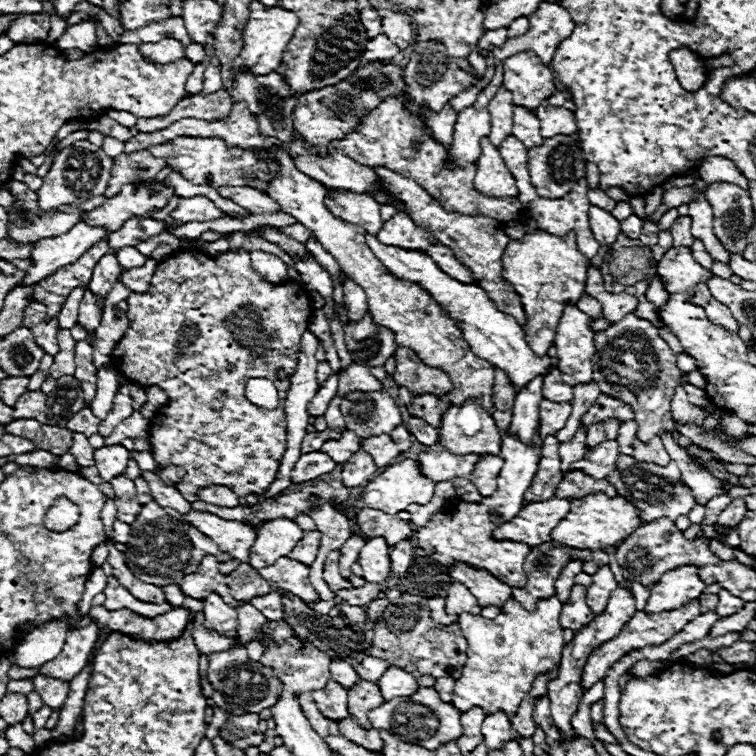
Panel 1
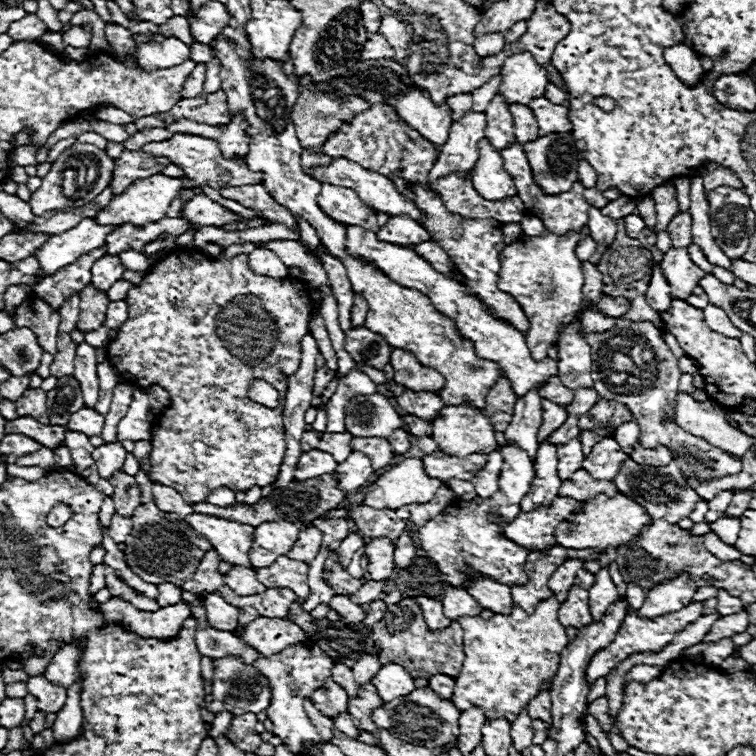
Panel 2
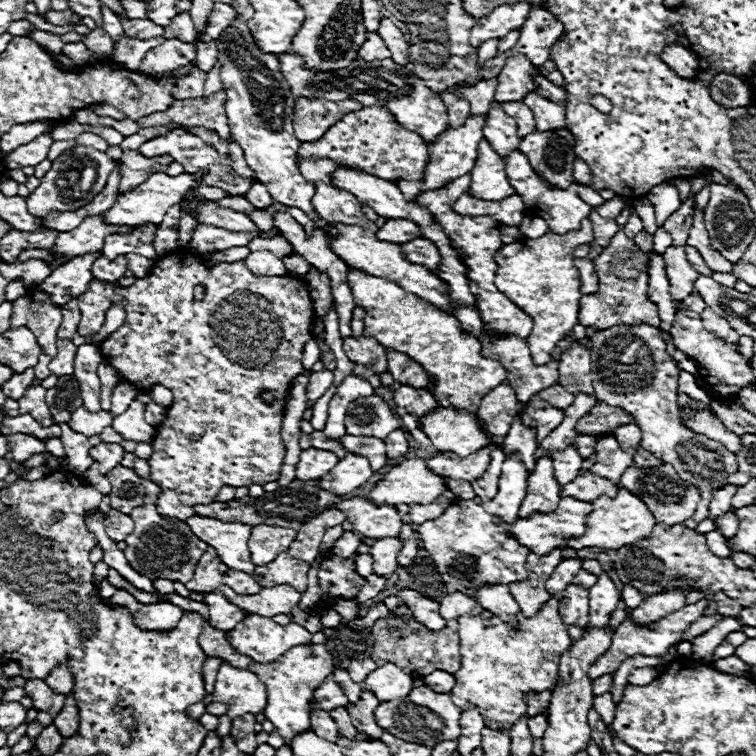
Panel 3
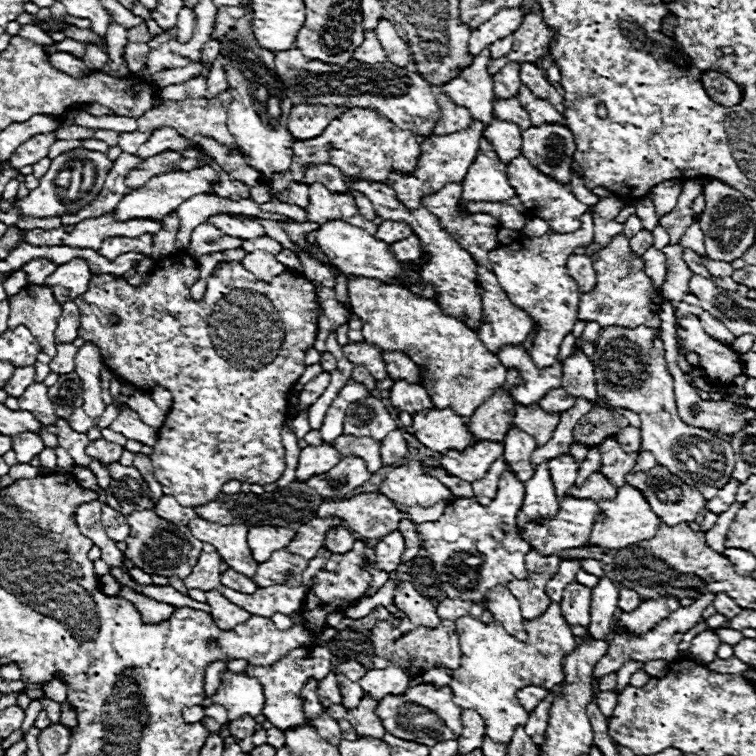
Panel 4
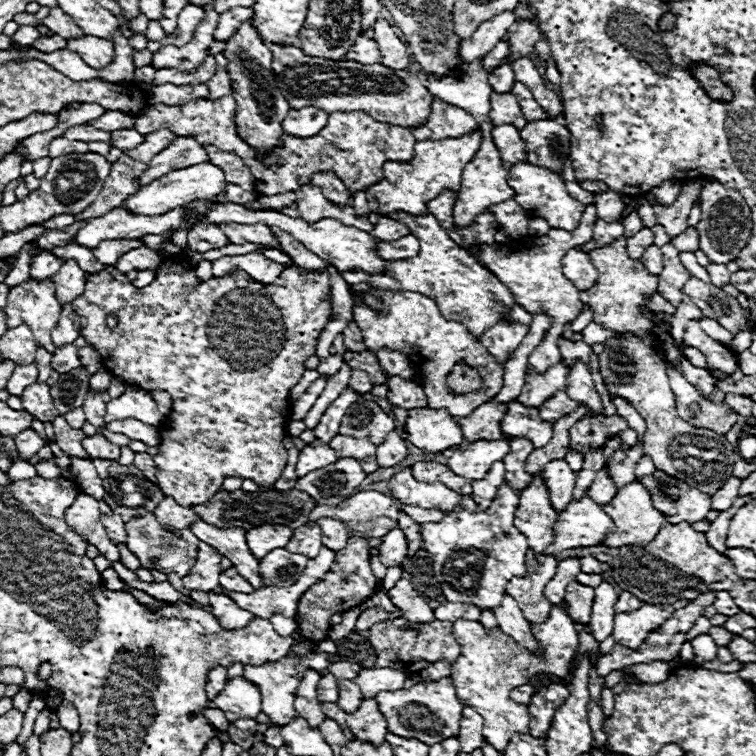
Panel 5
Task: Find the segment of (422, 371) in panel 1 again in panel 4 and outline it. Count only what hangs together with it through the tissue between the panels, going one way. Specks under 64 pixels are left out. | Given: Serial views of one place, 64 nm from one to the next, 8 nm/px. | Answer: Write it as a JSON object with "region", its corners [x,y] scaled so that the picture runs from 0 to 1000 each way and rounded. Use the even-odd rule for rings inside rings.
{"region":[[[505,466],[505,476],[511,476],[511,492],[519,503],[537,503],[542,508],[556,508],[556,487],[532,466]]]}

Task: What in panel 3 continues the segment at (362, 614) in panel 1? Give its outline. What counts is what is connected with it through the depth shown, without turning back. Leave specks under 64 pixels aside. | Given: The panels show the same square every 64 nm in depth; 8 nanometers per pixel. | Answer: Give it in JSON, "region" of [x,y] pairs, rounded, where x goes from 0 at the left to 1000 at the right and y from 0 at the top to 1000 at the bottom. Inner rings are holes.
{"region":[[[447,791],[440,796],[440,806],[452,815],[454,823],[474,817],[472,803],[474,800],[468,794]]]}

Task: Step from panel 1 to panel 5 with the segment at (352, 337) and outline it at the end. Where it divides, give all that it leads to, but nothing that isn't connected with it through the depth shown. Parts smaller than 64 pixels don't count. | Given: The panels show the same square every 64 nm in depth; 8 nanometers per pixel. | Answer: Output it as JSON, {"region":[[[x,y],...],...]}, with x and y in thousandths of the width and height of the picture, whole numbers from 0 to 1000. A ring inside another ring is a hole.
{"region":[[[487,463],[487,466],[481,466],[481,468],[471,468],[471,466],[455,466],[455,471],[452,471],[452,476],[466,487],[466,489],[481,489],[481,492],[487,492],[487,497],[489,497],[489,505],[497,511],[497,508],[508,508],[511,505],[511,495],[505,492],[505,487],[503,487],[503,481],[500,481],[500,476],[497,476],[497,468],[492,466],[492,463]]]}

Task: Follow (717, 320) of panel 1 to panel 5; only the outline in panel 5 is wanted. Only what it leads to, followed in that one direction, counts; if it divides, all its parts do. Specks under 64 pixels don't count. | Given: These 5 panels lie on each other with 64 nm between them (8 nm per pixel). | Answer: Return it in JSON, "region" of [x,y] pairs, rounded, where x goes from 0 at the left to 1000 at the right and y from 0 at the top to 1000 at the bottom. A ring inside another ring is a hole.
{"region":[[[929,418],[929,423],[926,423],[926,434],[939,444],[939,447],[944,447],[944,450],[950,450],[950,452],[955,452],[955,455],[966,455],[968,452],[968,442],[960,437],[960,434],[955,434],[947,423],[939,423],[939,421],[934,421],[934,418]]]}

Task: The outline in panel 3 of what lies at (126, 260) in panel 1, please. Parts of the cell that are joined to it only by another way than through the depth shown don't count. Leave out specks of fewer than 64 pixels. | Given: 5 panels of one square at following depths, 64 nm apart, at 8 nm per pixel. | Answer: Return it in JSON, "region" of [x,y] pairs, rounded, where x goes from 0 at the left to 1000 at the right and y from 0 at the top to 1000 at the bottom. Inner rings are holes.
{"region":[[[169,339],[169,354],[177,360],[180,368],[190,368],[204,352],[204,344],[193,344],[188,339]]]}

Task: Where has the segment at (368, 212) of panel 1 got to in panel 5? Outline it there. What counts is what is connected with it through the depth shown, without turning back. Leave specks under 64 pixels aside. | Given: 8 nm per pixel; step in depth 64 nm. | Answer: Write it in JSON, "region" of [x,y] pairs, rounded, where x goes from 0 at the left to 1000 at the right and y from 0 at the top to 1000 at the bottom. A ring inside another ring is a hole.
{"region":[[[402,243],[394,251],[378,254],[373,259],[347,259],[347,262],[341,262],[341,270],[349,275],[362,275],[362,278],[370,278],[376,272],[392,272],[392,278],[397,280],[397,286],[405,294],[418,294],[426,288],[442,288],[442,291],[452,291],[452,296],[479,302],[481,307],[489,307],[495,302],[495,296],[489,296],[484,288],[474,286],[468,280],[468,275],[463,275],[463,272],[450,275],[450,272],[437,270],[426,259],[426,251],[421,246],[413,246],[413,243]]]}

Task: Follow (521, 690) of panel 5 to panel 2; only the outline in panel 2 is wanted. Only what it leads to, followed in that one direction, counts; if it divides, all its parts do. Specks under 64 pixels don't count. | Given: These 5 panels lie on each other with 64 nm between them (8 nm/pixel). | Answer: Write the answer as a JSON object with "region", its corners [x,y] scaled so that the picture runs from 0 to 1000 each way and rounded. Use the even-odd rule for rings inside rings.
{"region":[[[717,913],[712,921],[706,921],[698,929],[698,942],[701,942],[704,950],[714,950],[728,963],[728,955],[730,955],[730,947],[728,947],[728,915]]]}

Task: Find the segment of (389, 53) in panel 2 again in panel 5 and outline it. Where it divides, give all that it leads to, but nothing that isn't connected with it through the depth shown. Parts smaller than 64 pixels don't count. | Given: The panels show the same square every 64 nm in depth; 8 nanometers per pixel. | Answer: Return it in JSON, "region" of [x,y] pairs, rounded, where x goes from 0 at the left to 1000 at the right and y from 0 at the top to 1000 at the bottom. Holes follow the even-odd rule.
{"region":[[[474,48],[474,56],[466,58],[463,69],[458,71],[460,79],[468,79],[474,85],[500,85],[505,79],[497,56],[492,53],[492,48]]]}

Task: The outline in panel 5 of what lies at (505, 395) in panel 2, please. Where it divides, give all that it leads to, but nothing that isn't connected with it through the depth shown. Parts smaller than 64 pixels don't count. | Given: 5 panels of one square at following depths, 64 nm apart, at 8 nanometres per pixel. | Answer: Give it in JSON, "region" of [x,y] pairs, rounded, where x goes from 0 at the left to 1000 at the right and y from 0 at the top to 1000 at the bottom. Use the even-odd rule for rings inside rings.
{"region":[[[643,532],[643,534],[638,534],[638,537],[632,537],[622,550],[608,553],[603,561],[611,566],[611,574],[614,574],[611,590],[624,587],[624,585],[630,585],[630,582],[659,582],[659,579],[664,579],[664,571],[661,571],[661,553],[667,550],[667,545],[669,545],[669,534]]]}

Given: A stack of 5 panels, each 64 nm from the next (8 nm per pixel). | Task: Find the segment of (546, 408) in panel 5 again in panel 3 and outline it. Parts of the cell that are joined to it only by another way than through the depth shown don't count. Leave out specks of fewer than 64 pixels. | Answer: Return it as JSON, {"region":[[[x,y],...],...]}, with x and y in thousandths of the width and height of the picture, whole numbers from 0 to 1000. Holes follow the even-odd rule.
{"region":[[[733,508],[733,511],[728,511],[728,513],[722,513],[720,519],[714,519],[714,526],[720,529],[720,532],[725,532],[728,537],[733,537],[733,540],[751,540],[757,532],[759,532],[759,521],[754,521],[754,519],[749,519],[741,508]]]}

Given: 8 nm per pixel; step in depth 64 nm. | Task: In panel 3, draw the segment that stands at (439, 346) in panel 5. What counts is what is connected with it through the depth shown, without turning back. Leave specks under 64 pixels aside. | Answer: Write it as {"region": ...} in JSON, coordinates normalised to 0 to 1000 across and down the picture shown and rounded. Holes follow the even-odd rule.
{"region":[[[474,357],[460,360],[460,378],[471,405],[484,407],[481,442],[495,444],[508,460],[537,466],[545,476],[553,476],[553,481],[558,481],[558,487],[574,497],[574,505],[566,516],[574,519],[585,540],[598,537],[603,542],[630,545],[635,540],[635,529],[669,503],[672,492],[667,484],[638,471],[635,450],[630,450],[630,444],[614,442],[608,426],[574,402],[540,389],[516,370],[487,365]]]}

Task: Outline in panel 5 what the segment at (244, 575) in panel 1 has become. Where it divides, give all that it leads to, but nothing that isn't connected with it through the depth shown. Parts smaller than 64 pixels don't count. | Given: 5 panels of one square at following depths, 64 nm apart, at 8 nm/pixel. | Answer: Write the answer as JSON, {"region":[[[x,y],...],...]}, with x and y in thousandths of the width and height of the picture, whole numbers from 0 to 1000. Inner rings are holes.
{"region":[[[304,749],[302,754],[294,757],[294,762],[291,762],[291,775],[299,778],[302,783],[320,783],[320,786],[336,783],[336,778],[312,757],[310,749]]]}

